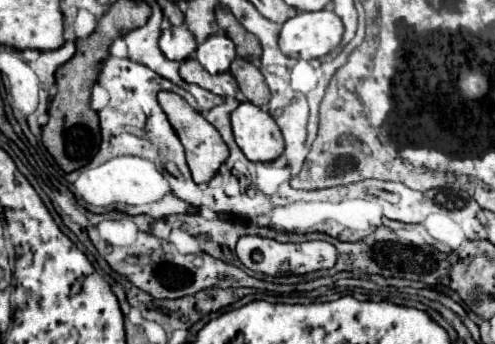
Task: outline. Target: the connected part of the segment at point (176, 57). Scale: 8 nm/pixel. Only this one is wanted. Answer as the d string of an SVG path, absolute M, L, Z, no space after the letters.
M179 25L179 27L169 27L161 33L159 49L171 61L185 61L193 55L193 51L197 49L197 43L189 33L189 29L185 25Z

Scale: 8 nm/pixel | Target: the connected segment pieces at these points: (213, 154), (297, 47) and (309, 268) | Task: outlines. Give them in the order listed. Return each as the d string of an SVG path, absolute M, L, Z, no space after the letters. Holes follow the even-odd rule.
M161 91L159 93L159 105L161 109L165 111L171 127L175 129L181 145L185 147L185 153L187 153L187 163L189 163L189 169L191 169L191 176L195 183L199 183L199 177L203 177L203 161L225 161L229 157L229 149L225 145L225 141L221 139L219 131L201 115L197 113L183 97L179 97L177 93L171 93L171 91Z
M333 11L297 13L279 35L281 51L291 59L319 59L331 53L343 37L343 23Z
M241 237L237 243L237 257L239 261L255 271L255 273L263 273L263 275L307 275L313 271L323 271L323 269L331 269L337 261L337 249L327 243L327 241L307 241L307 243L277 243L273 239L261 239L261 237ZM259 251L261 259L253 259L253 253Z

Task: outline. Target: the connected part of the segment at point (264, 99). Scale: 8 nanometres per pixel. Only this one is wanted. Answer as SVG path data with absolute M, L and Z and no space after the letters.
M237 57L237 59L231 63L231 69L229 69L229 71L231 71L233 77L237 79L239 89L241 89L241 93L247 97L247 101L251 101L251 103L257 105L257 107L263 107L263 105L269 103L271 91L269 91L267 83L265 83L265 77L261 75L261 71L259 71L253 63L249 63L249 61Z

